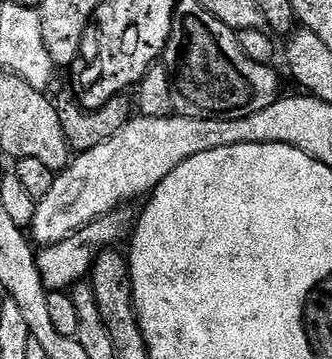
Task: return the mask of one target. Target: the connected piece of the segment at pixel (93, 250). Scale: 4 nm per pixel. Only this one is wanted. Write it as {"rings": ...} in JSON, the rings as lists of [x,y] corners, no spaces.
{"rings":[[[129,205],[116,207],[111,213],[99,217],[95,221],[88,223],[83,229],[79,229],[71,237],[67,237],[58,243],[53,243],[49,247],[41,247],[40,250],[36,252],[36,260],[38,263],[39,274],[47,291],[68,292],[70,288],[73,288],[77,283],[82,282],[82,280],[92,272],[93,262],[97,260],[98,255],[100,255],[102,251],[113,249],[118,245],[121,245],[117,243],[123,242],[122,244],[124,244],[126,240],[132,236],[138,216],[138,212],[136,210],[132,211],[131,208],[132,206]]]}

